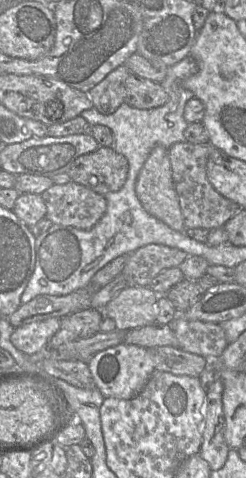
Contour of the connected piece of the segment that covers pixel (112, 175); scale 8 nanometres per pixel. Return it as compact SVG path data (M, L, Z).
M100 146L96 151L78 157L68 174L71 181L106 195L124 186L129 174L129 162L113 147Z

